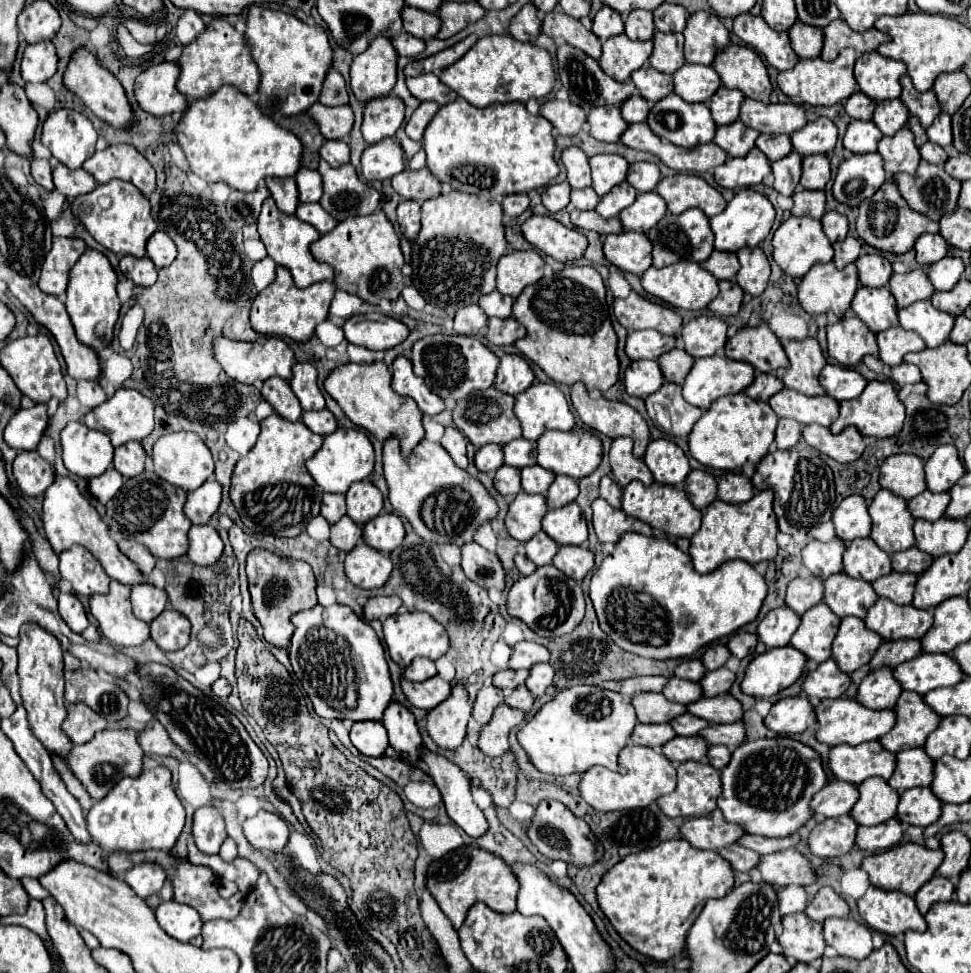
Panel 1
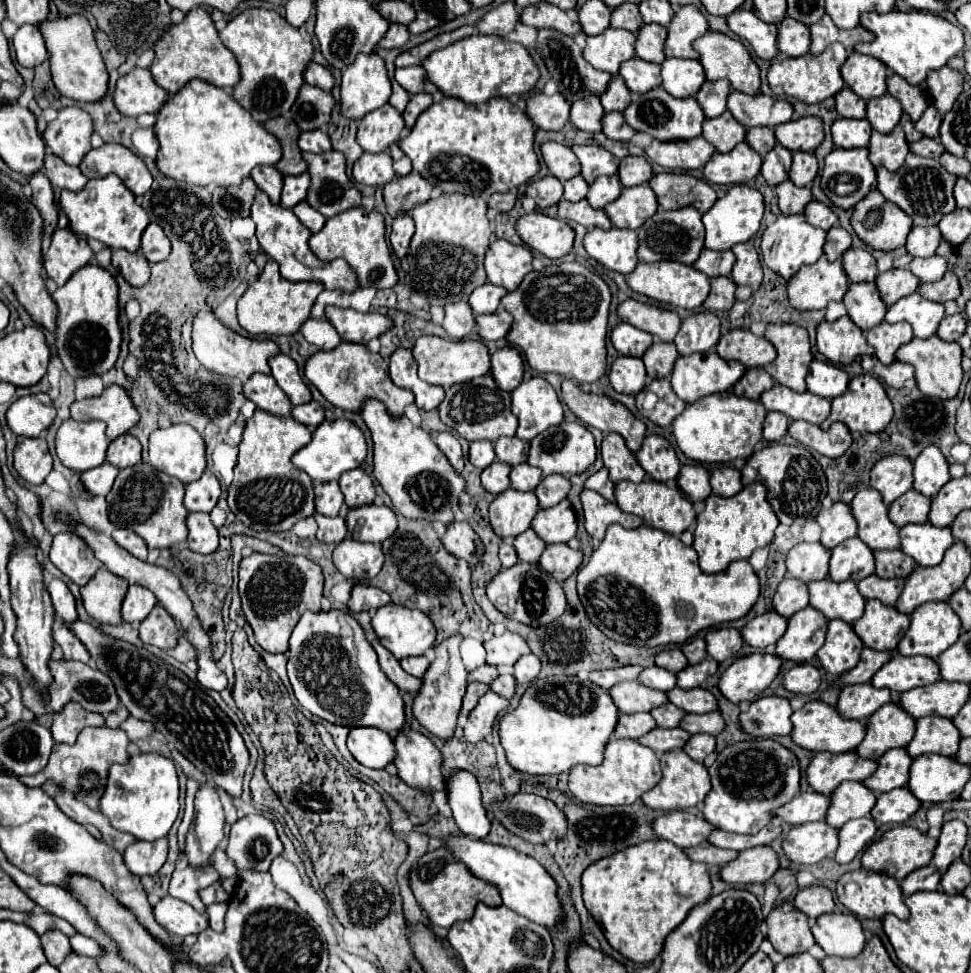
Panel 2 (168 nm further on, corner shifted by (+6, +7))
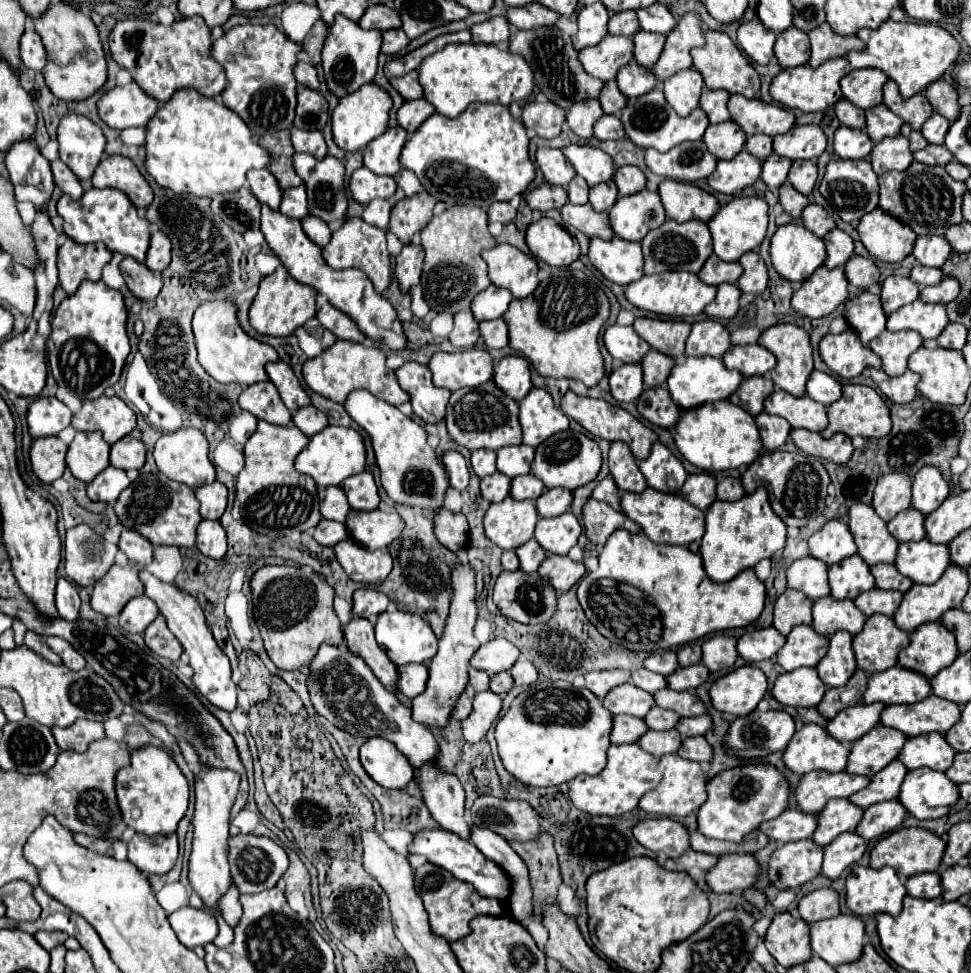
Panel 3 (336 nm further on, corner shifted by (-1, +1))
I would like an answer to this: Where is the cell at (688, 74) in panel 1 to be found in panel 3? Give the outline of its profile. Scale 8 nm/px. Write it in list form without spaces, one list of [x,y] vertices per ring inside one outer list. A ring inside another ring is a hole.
[[[680,70],[672,78],[664,82],[664,96],[668,104],[680,116],[688,116],[694,108],[698,108],[700,94],[704,88],[704,80],[700,78],[698,70]]]

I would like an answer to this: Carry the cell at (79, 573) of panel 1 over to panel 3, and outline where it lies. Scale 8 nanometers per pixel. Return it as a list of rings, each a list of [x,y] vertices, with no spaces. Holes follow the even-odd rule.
[[[78,524],[66,532],[66,574],[78,586],[94,586],[114,564],[116,552],[116,544],[96,534],[90,526]]]

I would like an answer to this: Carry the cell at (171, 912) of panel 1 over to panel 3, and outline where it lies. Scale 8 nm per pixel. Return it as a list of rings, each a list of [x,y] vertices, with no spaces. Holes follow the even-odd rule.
[[[180,908],[168,916],[172,930],[186,948],[206,946],[218,936],[218,924],[212,914],[196,908]]]

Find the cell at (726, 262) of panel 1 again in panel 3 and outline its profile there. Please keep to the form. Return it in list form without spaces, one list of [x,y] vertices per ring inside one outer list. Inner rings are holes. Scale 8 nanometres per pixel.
[[[712,254],[706,264],[702,266],[702,270],[698,272],[698,278],[704,282],[704,284],[712,284],[712,286],[718,286],[718,284],[736,284],[738,278],[742,274],[742,266],[738,262],[722,262],[720,258],[716,258],[716,254]]]

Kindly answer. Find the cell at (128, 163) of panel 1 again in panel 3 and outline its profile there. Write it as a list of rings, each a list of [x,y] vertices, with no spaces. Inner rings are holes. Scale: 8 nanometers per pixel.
[[[108,156],[92,176],[94,188],[118,188],[136,208],[148,208],[154,194],[130,158]]]

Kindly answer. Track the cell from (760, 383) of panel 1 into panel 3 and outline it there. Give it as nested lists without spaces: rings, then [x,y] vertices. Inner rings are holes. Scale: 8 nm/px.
[[[754,376],[754,378],[744,378],[744,382],[740,384],[740,388],[734,392],[730,400],[732,402],[738,400],[740,408],[744,408],[750,416],[756,416],[762,412],[762,404],[766,396],[770,396],[772,392],[774,392],[774,382],[770,378]]]

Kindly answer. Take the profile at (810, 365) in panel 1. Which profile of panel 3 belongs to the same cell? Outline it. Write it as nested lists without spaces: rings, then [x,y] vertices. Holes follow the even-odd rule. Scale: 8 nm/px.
[[[774,324],[760,334],[758,344],[764,346],[766,350],[770,350],[778,360],[774,370],[770,370],[772,382],[792,396],[804,396],[806,394],[806,380],[808,380],[808,376],[814,368],[812,366],[812,346],[810,346],[808,332],[794,326],[794,324]]]

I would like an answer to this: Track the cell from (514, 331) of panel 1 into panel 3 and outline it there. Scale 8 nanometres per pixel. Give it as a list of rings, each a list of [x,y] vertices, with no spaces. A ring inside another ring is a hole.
[[[502,318],[480,322],[480,334],[488,348],[504,348],[508,346],[508,328]]]

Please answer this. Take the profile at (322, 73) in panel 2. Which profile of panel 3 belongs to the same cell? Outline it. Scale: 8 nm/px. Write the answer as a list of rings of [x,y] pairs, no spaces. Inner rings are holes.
[[[298,62],[296,64],[296,70],[294,70],[294,76],[296,76],[296,82],[302,84],[302,86],[308,86],[312,90],[318,90],[320,82],[318,82],[318,76],[316,76],[316,68],[312,64],[306,64],[306,62]]]

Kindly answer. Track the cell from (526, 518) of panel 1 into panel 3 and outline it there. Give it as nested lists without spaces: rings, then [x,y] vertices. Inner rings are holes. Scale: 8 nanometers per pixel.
[[[508,496],[498,504],[490,504],[484,516],[484,532],[502,550],[514,550],[534,536],[536,522],[534,502],[516,502]]]

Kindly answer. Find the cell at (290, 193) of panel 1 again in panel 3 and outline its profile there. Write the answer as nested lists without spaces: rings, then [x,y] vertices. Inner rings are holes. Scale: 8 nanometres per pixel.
[[[268,168],[248,172],[248,184],[260,204],[268,204],[272,210],[278,210],[282,190],[280,190],[280,186],[276,186],[276,178],[272,178],[272,174],[268,174]]]

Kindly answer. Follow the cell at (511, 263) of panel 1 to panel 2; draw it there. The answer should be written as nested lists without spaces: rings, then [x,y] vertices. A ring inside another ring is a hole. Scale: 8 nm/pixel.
[[[495,240],[485,254],[487,280],[505,290],[513,290],[533,270],[531,260],[529,248],[515,246],[507,240]]]

